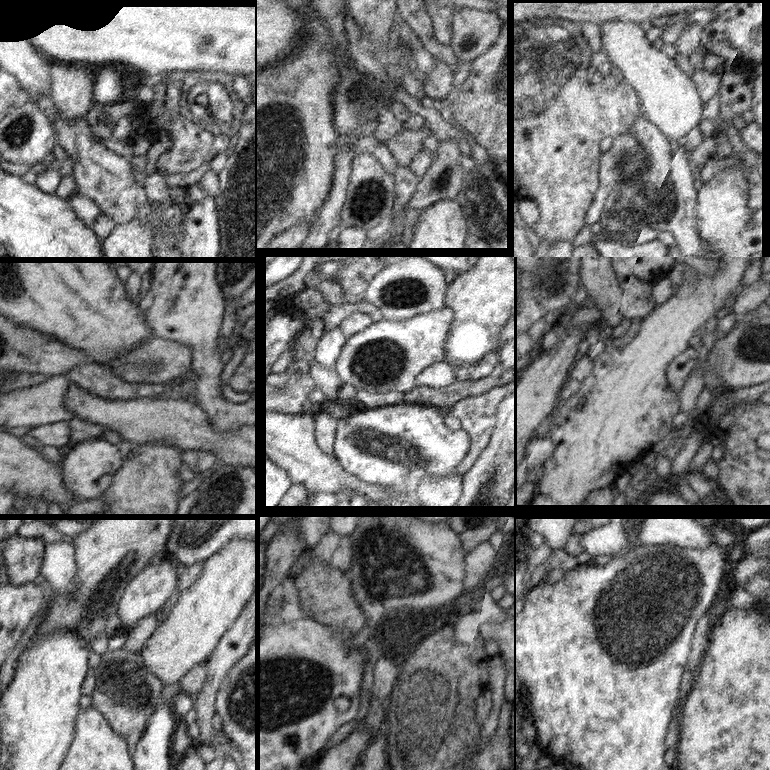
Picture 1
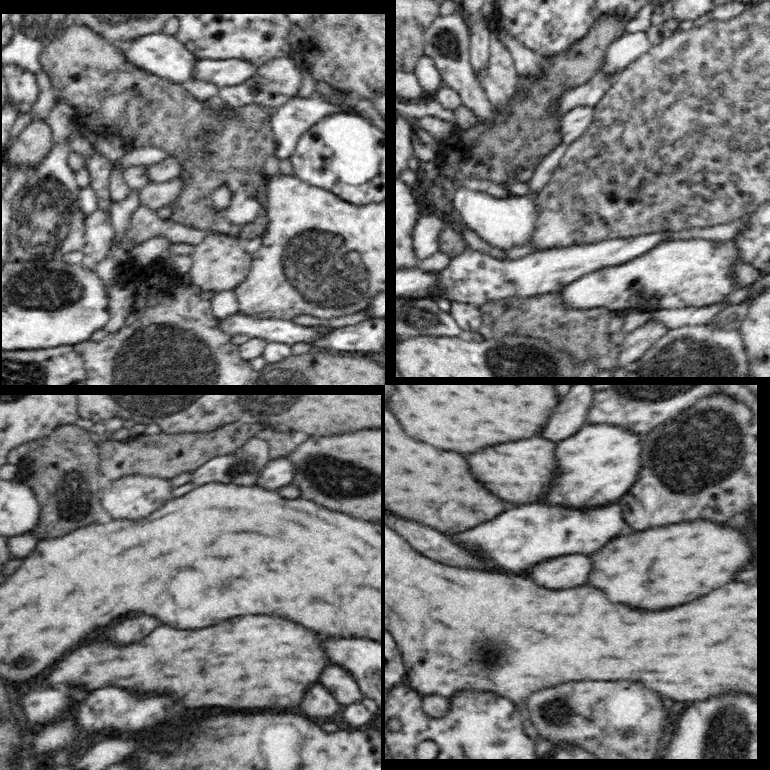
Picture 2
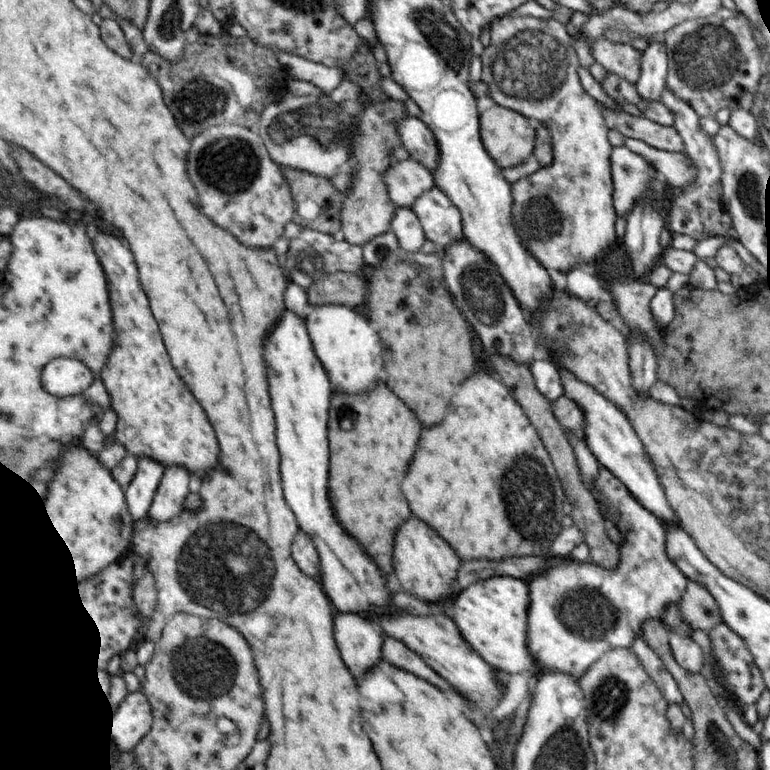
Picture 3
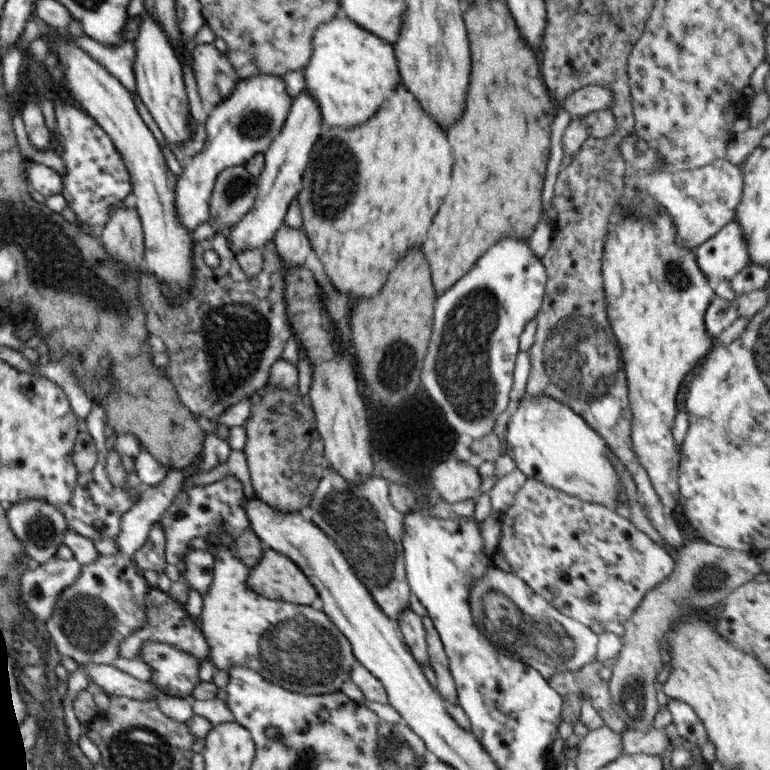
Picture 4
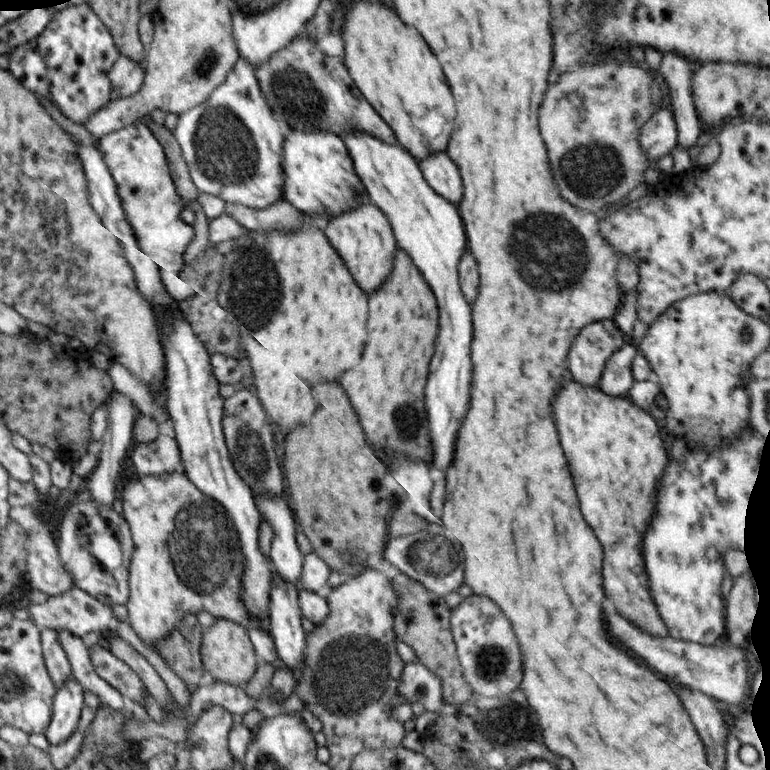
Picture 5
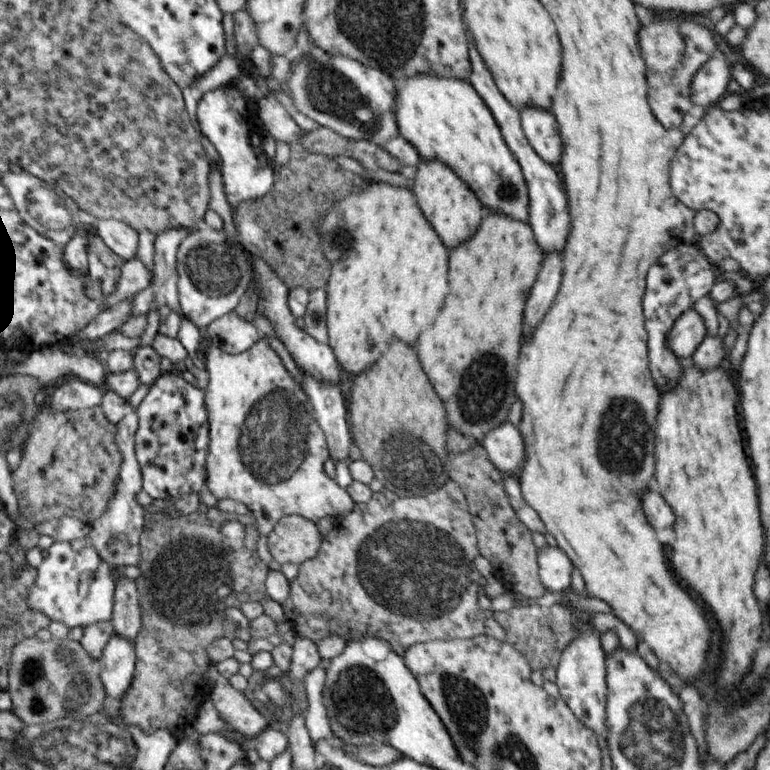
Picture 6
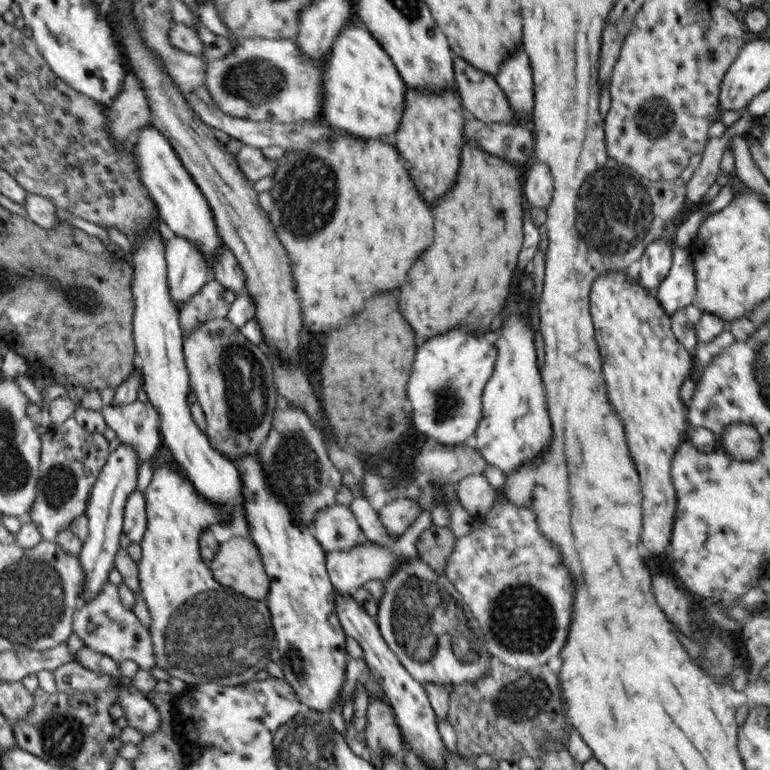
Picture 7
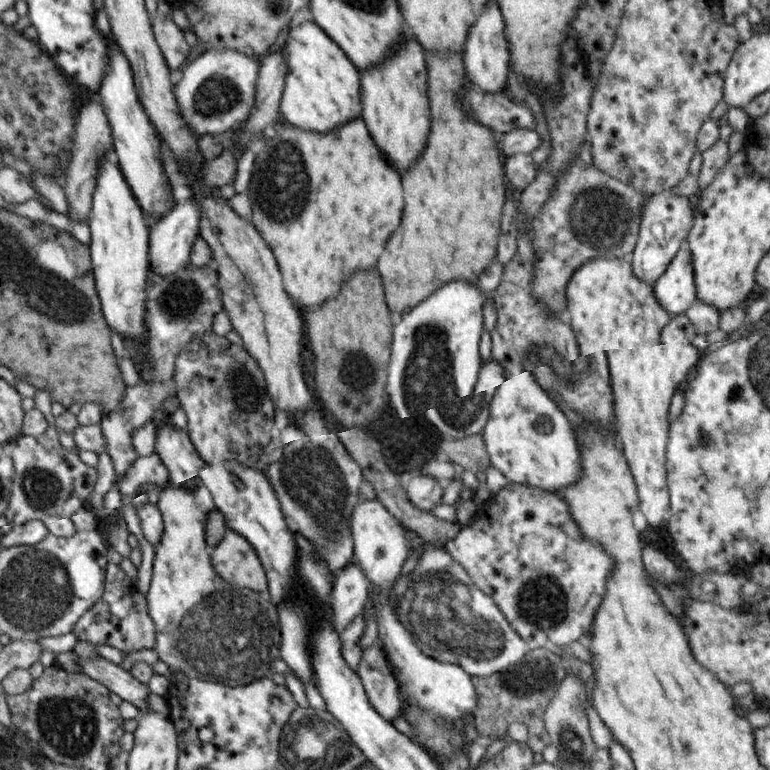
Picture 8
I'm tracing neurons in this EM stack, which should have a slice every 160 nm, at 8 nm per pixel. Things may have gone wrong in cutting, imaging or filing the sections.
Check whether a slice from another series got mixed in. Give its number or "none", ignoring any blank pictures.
1

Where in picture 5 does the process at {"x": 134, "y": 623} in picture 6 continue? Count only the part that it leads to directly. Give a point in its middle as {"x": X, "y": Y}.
{"x": 56, "y": 657}

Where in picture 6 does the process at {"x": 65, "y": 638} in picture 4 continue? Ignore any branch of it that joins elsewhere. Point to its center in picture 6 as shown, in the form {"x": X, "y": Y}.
{"x": 73, "y": 586}

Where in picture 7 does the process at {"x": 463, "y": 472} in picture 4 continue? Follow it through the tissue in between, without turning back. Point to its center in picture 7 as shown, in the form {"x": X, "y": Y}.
{"x": 397, "y": 517}

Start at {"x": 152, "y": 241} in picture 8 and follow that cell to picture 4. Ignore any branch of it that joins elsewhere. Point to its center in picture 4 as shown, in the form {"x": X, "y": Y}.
{"x": 286, "y": 161}

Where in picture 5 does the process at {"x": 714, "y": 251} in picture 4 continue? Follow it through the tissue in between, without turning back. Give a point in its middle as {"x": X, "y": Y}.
{"x": 617, "y": 379}

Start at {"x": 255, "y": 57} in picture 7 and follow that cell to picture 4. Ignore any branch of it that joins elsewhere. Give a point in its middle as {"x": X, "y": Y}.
{"x": 258, "y": 110}

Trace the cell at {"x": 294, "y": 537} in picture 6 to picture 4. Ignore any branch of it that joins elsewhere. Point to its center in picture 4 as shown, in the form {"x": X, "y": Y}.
{"x": 278, "y": 578}

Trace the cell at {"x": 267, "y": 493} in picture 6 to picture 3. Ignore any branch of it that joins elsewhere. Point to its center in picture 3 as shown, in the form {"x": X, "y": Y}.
{"x": 563, "y": 210}

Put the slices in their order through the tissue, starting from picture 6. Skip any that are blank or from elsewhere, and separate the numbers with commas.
6, 2, 5, 3, 7, 8, 4

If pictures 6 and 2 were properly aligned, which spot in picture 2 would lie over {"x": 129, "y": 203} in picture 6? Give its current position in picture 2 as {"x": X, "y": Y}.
{"x": 594, "y": 160}

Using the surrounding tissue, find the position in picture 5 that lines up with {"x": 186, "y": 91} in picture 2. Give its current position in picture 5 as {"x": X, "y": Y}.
{"x": 98, "y": 711}

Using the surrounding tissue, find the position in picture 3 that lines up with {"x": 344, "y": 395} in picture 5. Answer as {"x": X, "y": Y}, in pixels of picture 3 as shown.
{"x": 404, "y": 391}

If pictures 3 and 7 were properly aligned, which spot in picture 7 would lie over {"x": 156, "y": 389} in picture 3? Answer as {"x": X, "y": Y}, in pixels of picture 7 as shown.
{"x": 654, "y": 404}

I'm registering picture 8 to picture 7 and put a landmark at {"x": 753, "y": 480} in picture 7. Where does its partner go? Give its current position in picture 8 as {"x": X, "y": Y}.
{"x": 755, "y": 472}

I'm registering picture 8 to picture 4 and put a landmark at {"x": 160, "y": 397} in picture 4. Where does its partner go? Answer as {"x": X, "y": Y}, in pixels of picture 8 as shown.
{"x": 104, "y": 374}

